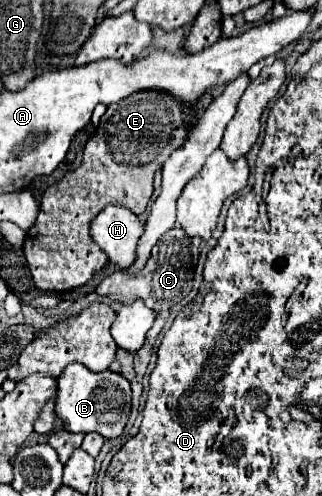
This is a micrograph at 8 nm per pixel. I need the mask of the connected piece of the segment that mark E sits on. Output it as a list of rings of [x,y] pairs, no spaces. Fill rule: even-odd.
[[[133,93],[123,101],[111,103],[95,131],[95,135],[87,141],[83,149],[83,163],[79,169],[67,173],[59,183],[47,187],[41,199],[41,211],[35,225],[27,231],[25,237],[25,259],[33,281],[43,291],[71,291],[75,287],[83,287],[99,269],[107,265],[105,251],[93,241],[89,225],[91,221],[105,209],[107,205],[121,205],[131,209],[135,215],[141,215],[153,195],[153,177],[155,171],[163,167],[163,163],[171,157],[179,145],[187,139],[185,121],[191,111],[183,105],[175,105],[171,97],[163,97],[163,93]]]

